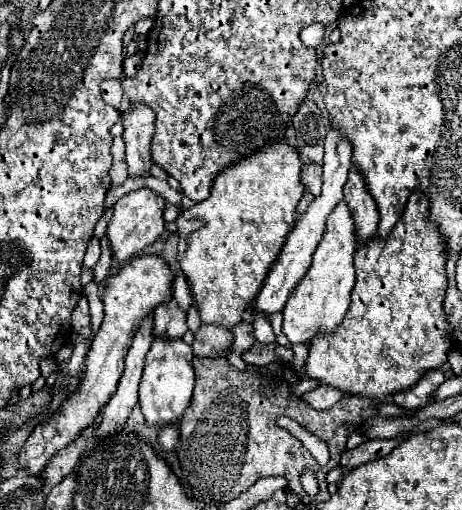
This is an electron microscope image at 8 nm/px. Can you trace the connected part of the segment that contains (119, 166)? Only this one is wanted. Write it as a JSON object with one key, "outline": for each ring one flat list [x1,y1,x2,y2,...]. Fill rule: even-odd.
{"outline":[[114,161,112,167,110,167,110,179,112,179,112,183,114,185,120,185,120,183,126,181,126,177,128,177,126,163,124,161]]}

